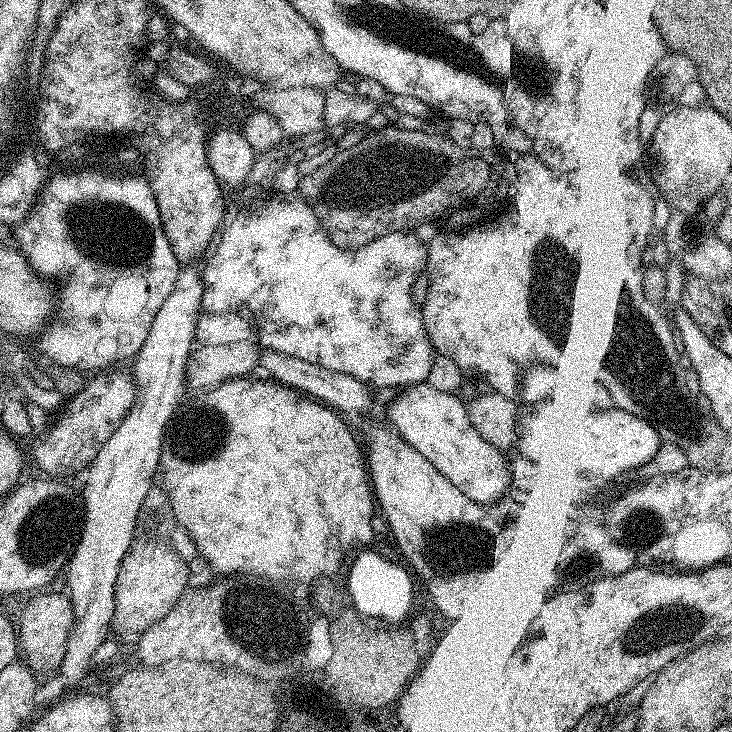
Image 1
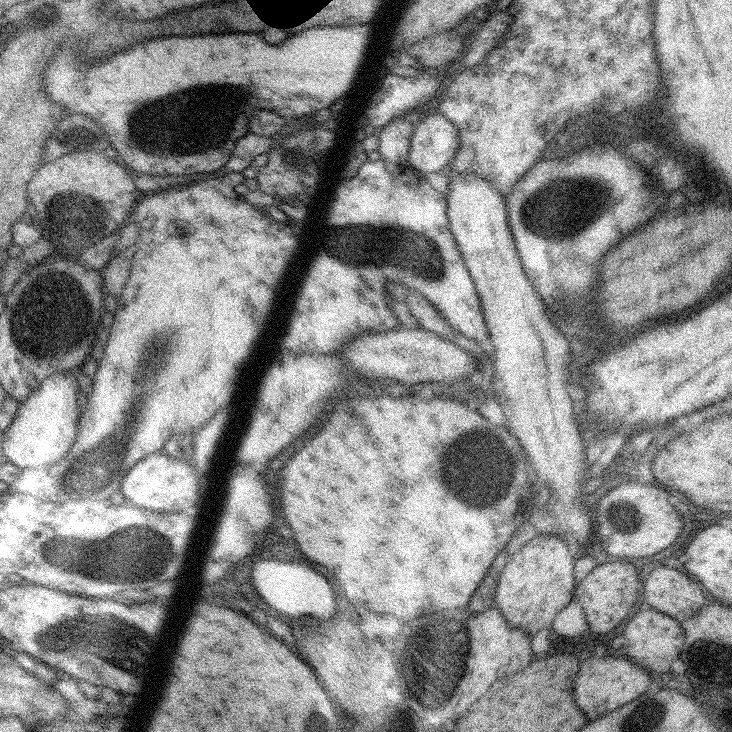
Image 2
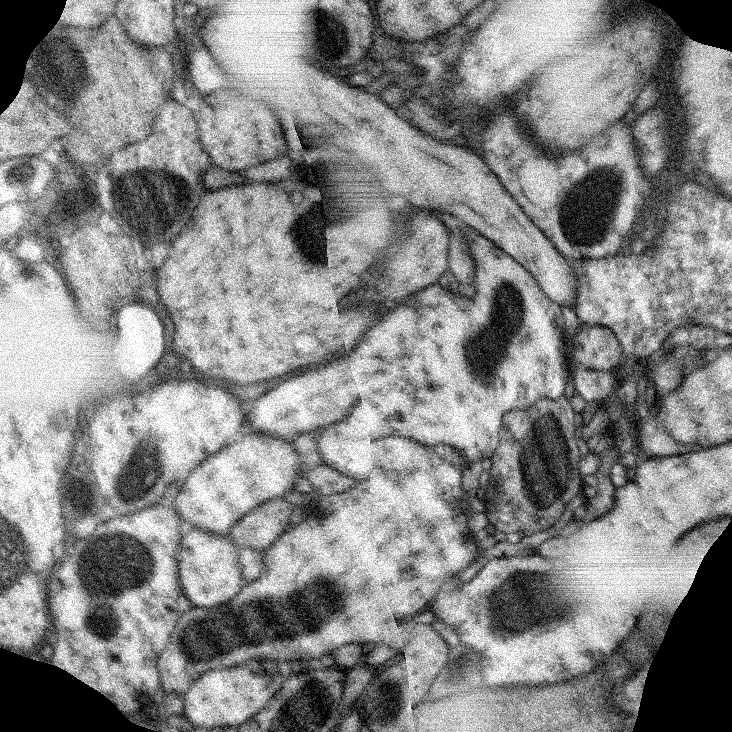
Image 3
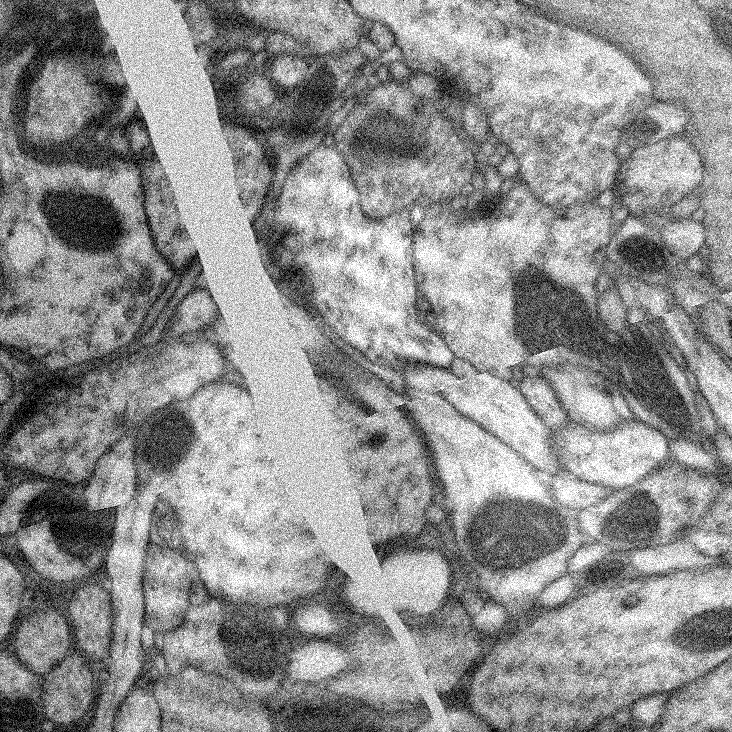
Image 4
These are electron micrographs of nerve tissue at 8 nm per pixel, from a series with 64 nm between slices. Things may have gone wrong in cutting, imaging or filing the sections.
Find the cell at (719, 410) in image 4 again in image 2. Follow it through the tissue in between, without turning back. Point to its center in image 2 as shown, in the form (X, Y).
(42, 433)

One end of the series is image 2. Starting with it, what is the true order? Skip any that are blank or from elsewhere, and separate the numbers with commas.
2, 3, 1, 4

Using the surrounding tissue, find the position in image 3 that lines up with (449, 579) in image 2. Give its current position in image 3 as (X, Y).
(217, 224)

